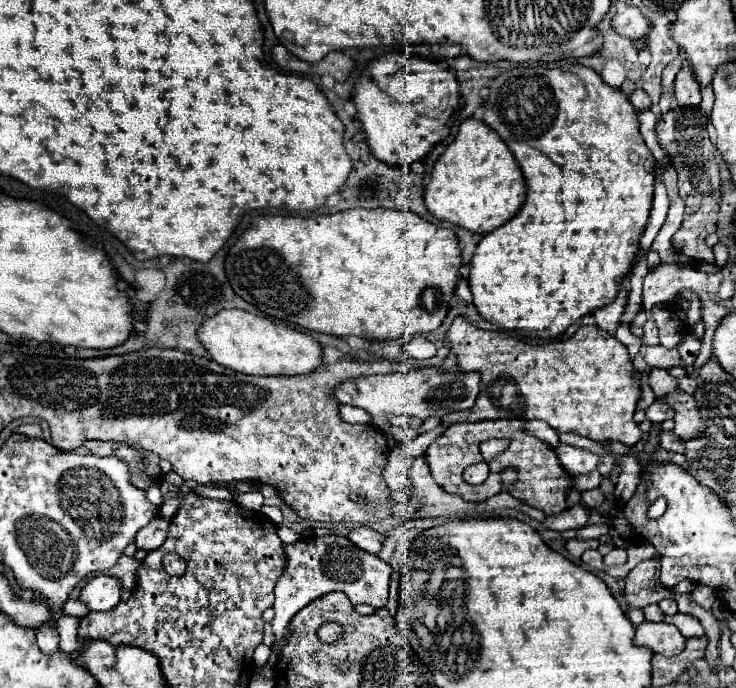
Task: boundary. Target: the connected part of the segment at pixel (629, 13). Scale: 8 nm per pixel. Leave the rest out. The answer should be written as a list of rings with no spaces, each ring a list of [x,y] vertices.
[[[627,7],[623,13],[613,17],[613,27],[623,37],[641,39],[649,33],[649,19],[637,7]]]

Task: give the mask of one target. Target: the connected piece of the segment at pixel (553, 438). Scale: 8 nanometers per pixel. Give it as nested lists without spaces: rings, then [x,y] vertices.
[[[525,421],[525,429],[527,429],[529,435],[545,441],[551,447],[557,447],[559,445],[557,431],[553,431],[549,425],[545,425],[545,421]]]

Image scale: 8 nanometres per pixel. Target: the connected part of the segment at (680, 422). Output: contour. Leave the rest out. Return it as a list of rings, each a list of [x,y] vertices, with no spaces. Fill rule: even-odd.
[[[677,391],[671,397],[671,405],[675,407],[675,435],[689,439],[689,437],[701,437],[705,431],[705,421],[699,415],[699,405],[693,395]]]

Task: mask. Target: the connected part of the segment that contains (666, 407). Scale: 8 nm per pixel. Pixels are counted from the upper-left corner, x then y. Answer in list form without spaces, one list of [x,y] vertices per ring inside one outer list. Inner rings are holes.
[[[657,399],[647,411],[647,417],[651,423],[663,423],[665,419],[671,419],[673,417],[673,407],[661,399]]]

